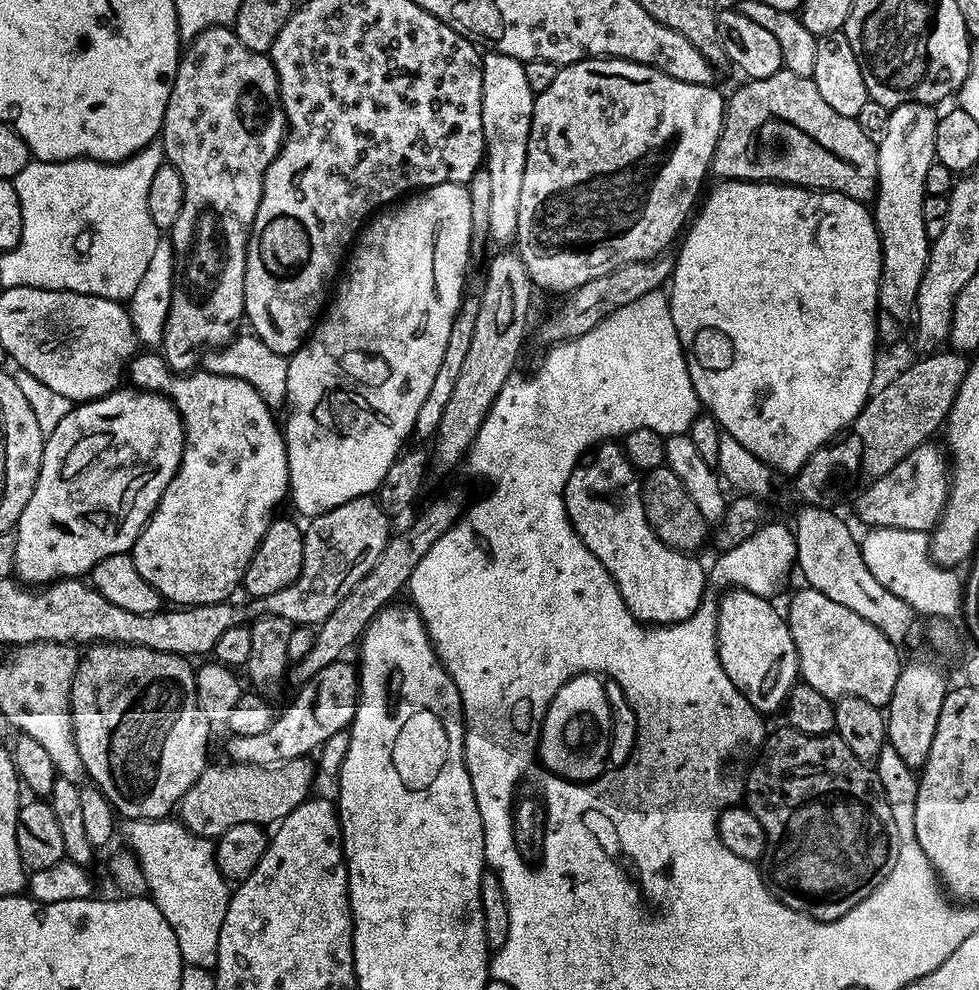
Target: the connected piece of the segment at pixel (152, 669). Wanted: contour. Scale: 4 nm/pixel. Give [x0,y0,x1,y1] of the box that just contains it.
[72,642,214,820]

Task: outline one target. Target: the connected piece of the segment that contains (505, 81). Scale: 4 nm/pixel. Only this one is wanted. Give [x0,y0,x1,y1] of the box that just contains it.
[482,50,536,246]

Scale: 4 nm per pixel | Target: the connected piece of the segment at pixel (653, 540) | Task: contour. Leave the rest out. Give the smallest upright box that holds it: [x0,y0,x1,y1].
[564,442,706,626]

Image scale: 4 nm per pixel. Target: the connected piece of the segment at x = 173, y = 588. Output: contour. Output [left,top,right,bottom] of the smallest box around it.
[126,350,289,606]

